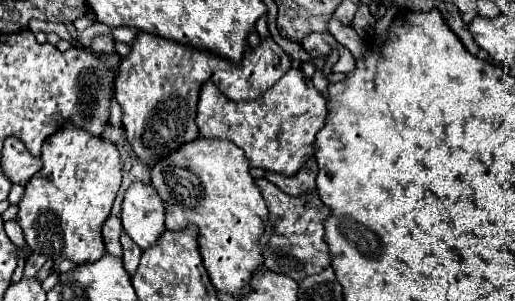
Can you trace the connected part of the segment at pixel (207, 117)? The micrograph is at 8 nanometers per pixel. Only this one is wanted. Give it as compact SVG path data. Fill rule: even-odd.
M289 69L263 97L253 101L231 101L213 83L205 83L197 103L197 127L201 137L229 139L243 149L251 167L293 175L313 157L313 139L325 125L327 99L299 69Z

